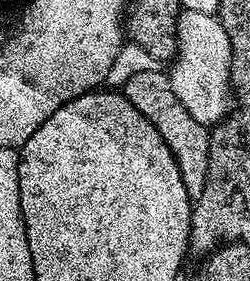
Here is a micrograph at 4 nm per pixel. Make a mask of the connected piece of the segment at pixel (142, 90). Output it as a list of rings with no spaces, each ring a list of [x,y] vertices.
[[[161,69],[150,72],[137,72],[124,85],[126,99],[148,120],[152,120],[152,128],[164,136],[164,144],[172,152],[176,164],[180,168],[180,176],[184,176],[184,188],[188,188],[188,196],[196,200],[204,192],[208,180],[208,162],[210,160],[210,130],[201,126],[192,115],[176,100],[176,92],[172,92],[169,77]]]

